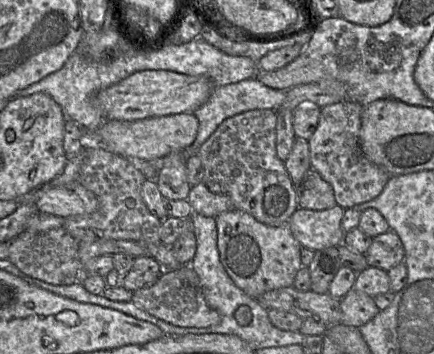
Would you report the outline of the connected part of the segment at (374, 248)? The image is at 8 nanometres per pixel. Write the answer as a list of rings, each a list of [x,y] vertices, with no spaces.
[[[392,230],[372,238],[371,245],[363,253],[367,265],[388,272],[399,263],[404,263],[405,251],[401,239]]]

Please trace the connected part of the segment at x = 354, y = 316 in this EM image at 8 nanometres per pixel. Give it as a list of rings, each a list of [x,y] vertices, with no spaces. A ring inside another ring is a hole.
[[[355,289],[350,290],[340,299],[340,309],[341,323],[357,328],[373,319],[380,311],[373,297]]]

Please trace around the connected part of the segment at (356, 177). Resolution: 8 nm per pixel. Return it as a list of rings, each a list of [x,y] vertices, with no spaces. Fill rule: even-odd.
[[[337,102],[321,108],[316,130],[310,137],[310,163],[333,188],[336,204],[344,209],[376,198],[384,189],[389,173],[373,164],[360,145],[363,106],[356,102]]]

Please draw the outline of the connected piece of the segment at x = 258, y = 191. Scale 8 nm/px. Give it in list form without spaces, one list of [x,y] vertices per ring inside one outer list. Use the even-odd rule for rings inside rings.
[[[255,109],[225,119],[198,151],[204,181],[216,181],[229,195],[232,208],[252,215],[257,221],[280,226],[288,223],[298,208],[296,187],[276,152],[274,109]]]

